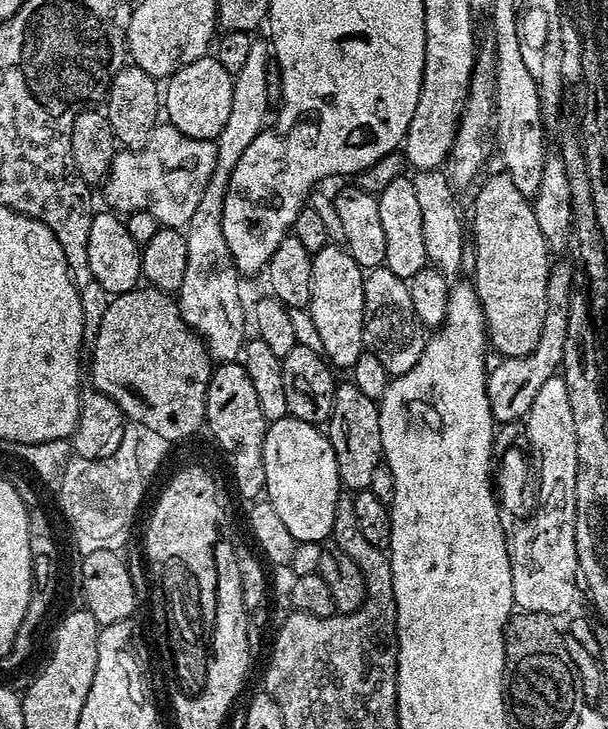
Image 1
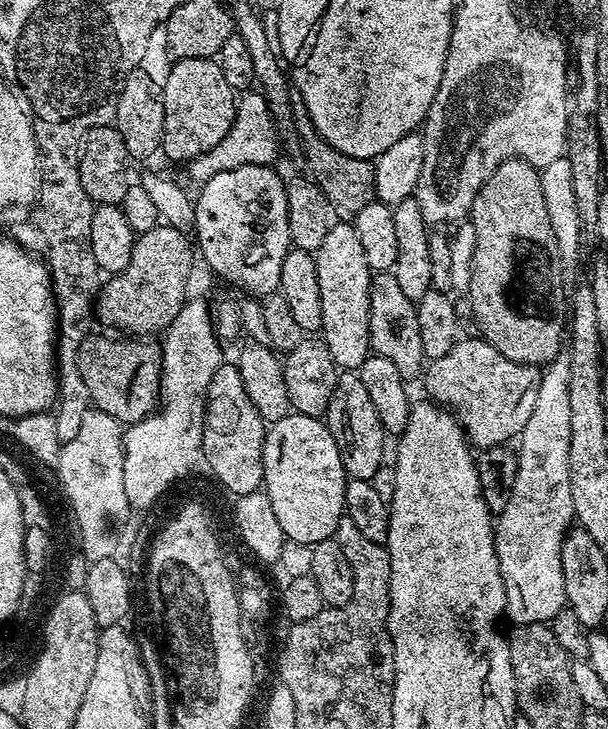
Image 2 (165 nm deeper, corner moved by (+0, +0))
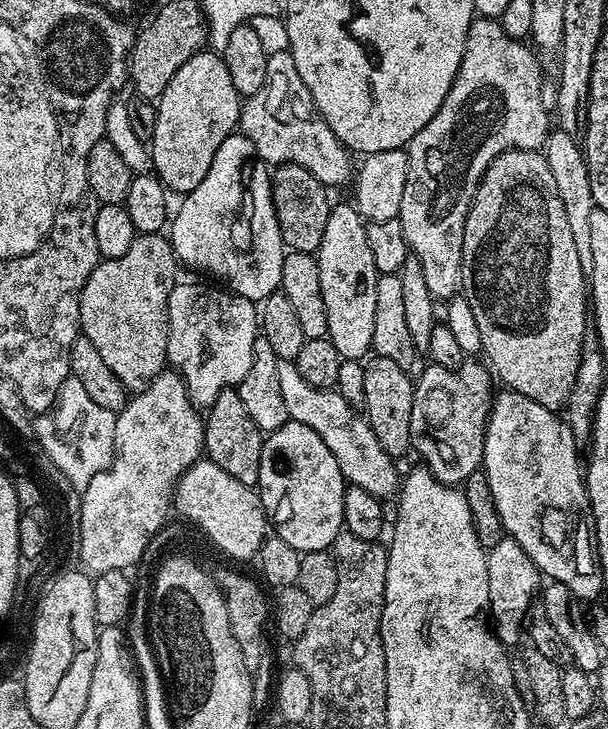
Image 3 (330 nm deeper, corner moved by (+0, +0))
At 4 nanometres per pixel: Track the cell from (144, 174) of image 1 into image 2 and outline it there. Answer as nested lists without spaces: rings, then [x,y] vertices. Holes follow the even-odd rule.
[[[248,90],[237,99],[236,117],[222,142],[214,146],[214,150],[206,150],[198,158],[187,161],[188,176],[197,182],[214,178],[214,174],[222,174],[226,170],[234,170],[247,164],[273,163],[276,155],[281,155],[282,147],[276,131],[276,121],[272,119],[268,102],[260,90]]]

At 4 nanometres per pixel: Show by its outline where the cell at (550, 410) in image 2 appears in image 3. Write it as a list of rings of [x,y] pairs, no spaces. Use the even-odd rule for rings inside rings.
[[[502,538],[492,548],[487,549],[488,565],[486,574],[490,578],[490,602],[488,610],[491,623],[494,625],[494,634],[505,646],[516,644],[522,640],[522,629],[528,619],[538,593],[542,588],[542,573],[534,562],[530,562],[530,554],[518,546],[516,540]]]

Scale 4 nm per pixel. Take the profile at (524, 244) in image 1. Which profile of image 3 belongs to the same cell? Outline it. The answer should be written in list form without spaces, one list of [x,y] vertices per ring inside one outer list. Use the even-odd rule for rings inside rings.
[[[511,148],[498,154],[484,171],[464,227],[460,288],[470,302],[470,310],[474,310],[478,335],[482,338],[480,352],[495,379],[499,383],[501,380],[505,389],[534,398],[546,410],[554,413],[564,410],[574,387],[583,338],[590,324],[590,298],[565,207],[543,151]]]

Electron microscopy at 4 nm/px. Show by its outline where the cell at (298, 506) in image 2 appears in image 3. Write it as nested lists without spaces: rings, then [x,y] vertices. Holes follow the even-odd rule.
[[[289,419],[282,426],[278,426],[278,430],[264,436],[258,470],[260,501],[271,531],[280,536],[282,542],[294,546],[294,550],[303,554],[331,549],[334,538],[338,538],[338,534],[344,528],[342,502],[345,487],[346,481],[338,468],[337,459],[334,458],[325,442],[322,442],[322,438],[302,422]]]

